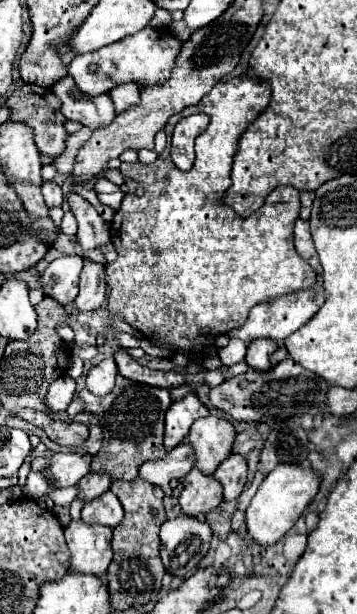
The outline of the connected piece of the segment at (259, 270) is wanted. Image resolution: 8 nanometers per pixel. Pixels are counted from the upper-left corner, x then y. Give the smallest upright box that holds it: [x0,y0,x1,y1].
[106,74,316,354]

